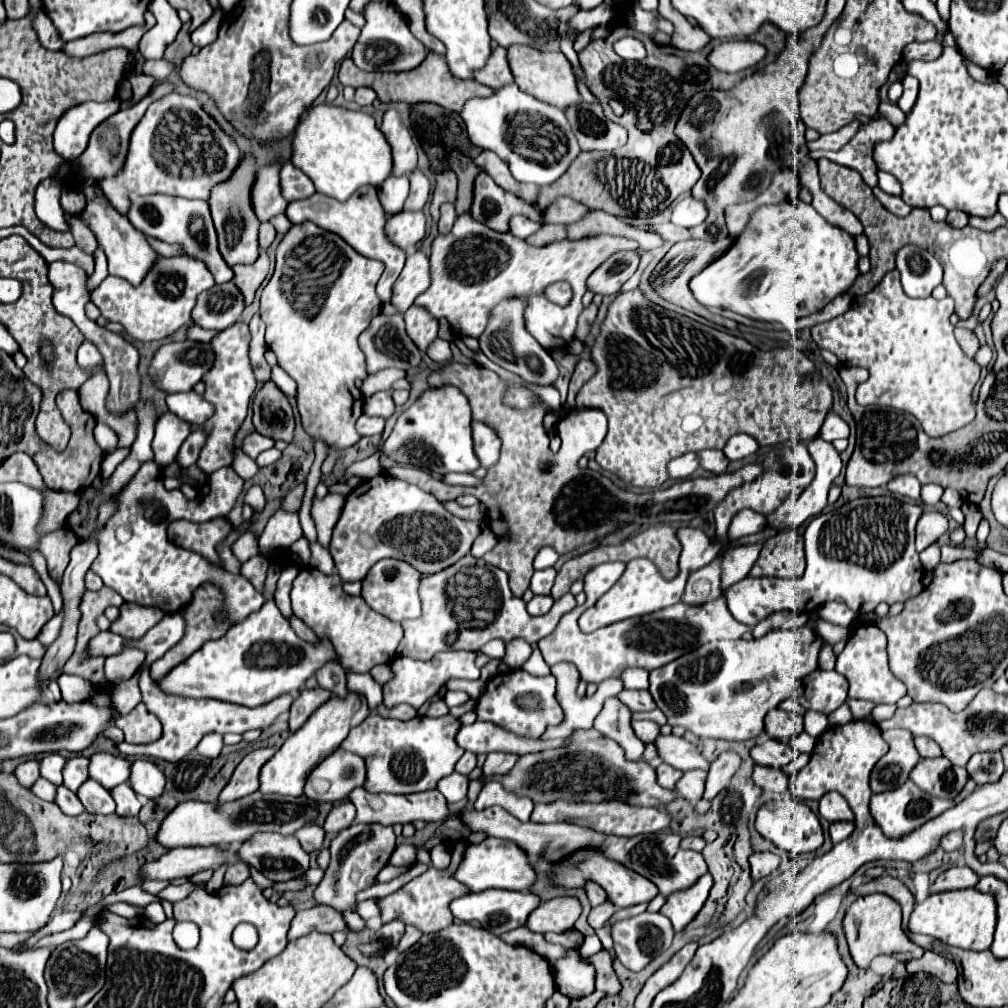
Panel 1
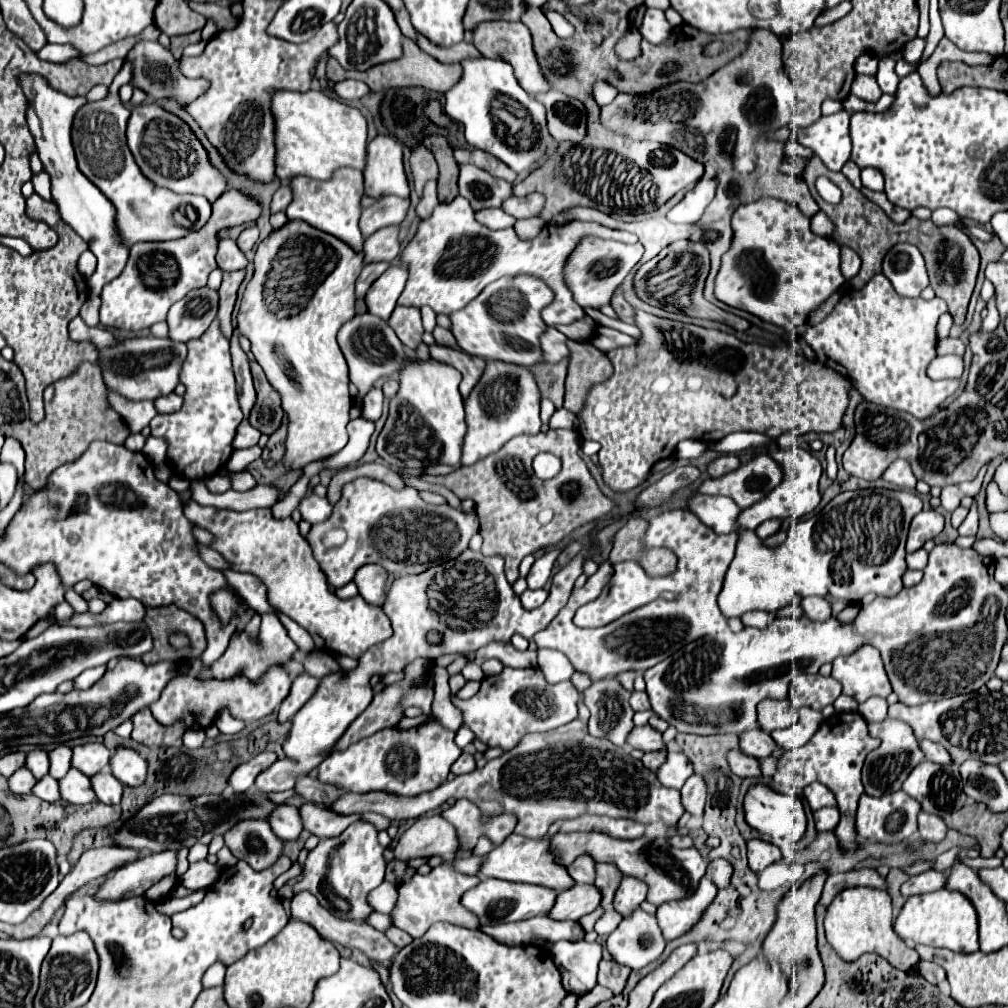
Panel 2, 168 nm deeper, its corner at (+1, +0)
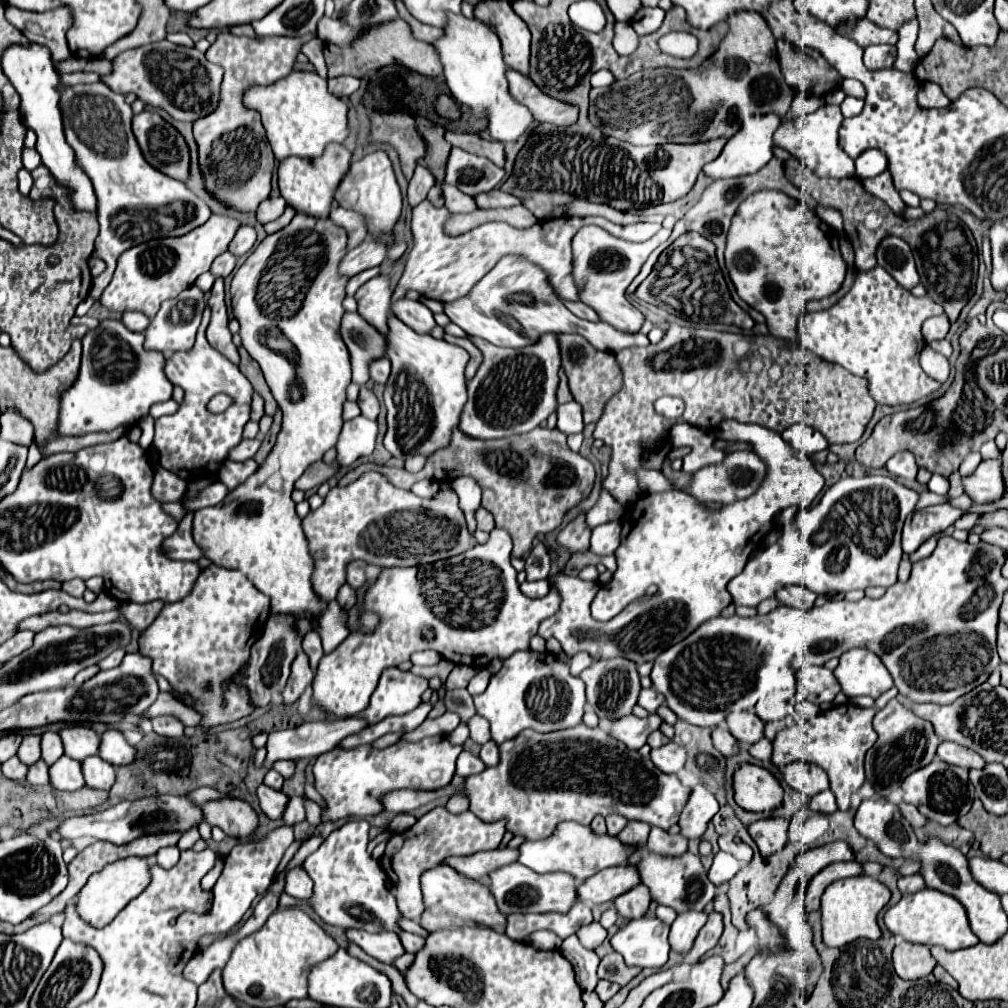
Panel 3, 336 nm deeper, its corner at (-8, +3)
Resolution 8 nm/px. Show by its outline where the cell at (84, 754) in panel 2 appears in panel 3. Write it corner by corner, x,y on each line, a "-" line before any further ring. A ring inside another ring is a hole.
70,725
66,729
60,731
66,755
72,759
86,759
92,755
98,755
98,747
100,747
100,737
82,725

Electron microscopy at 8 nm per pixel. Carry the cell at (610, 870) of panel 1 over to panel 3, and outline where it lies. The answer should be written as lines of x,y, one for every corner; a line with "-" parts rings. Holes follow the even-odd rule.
644,883
636,885
634,889
626,891
624,895
614,899
614,905
618,909
618,913
626,919
640,919
650,905
650,891

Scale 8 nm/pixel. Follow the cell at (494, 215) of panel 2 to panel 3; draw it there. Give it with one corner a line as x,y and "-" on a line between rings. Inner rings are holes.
438,183
442,187
442,193
446,197
446,207
452,211
452,213
472,213
478,209
474,197
470,195
464,195
458,187
452,187
448,183

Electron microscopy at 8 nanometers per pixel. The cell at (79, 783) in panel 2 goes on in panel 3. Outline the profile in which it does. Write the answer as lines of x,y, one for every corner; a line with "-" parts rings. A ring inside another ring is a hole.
62,757
50,767
50,783
60,791
78,791
86,787
84,773
80,771
80,761

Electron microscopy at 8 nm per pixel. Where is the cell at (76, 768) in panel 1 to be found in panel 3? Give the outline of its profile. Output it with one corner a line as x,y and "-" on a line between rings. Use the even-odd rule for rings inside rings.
46,731
42,735
42,759
44,759
44,763
46,765
52,765
62,755
64,755
64,745
62,745
60,735
58,733
52,733
52,731

